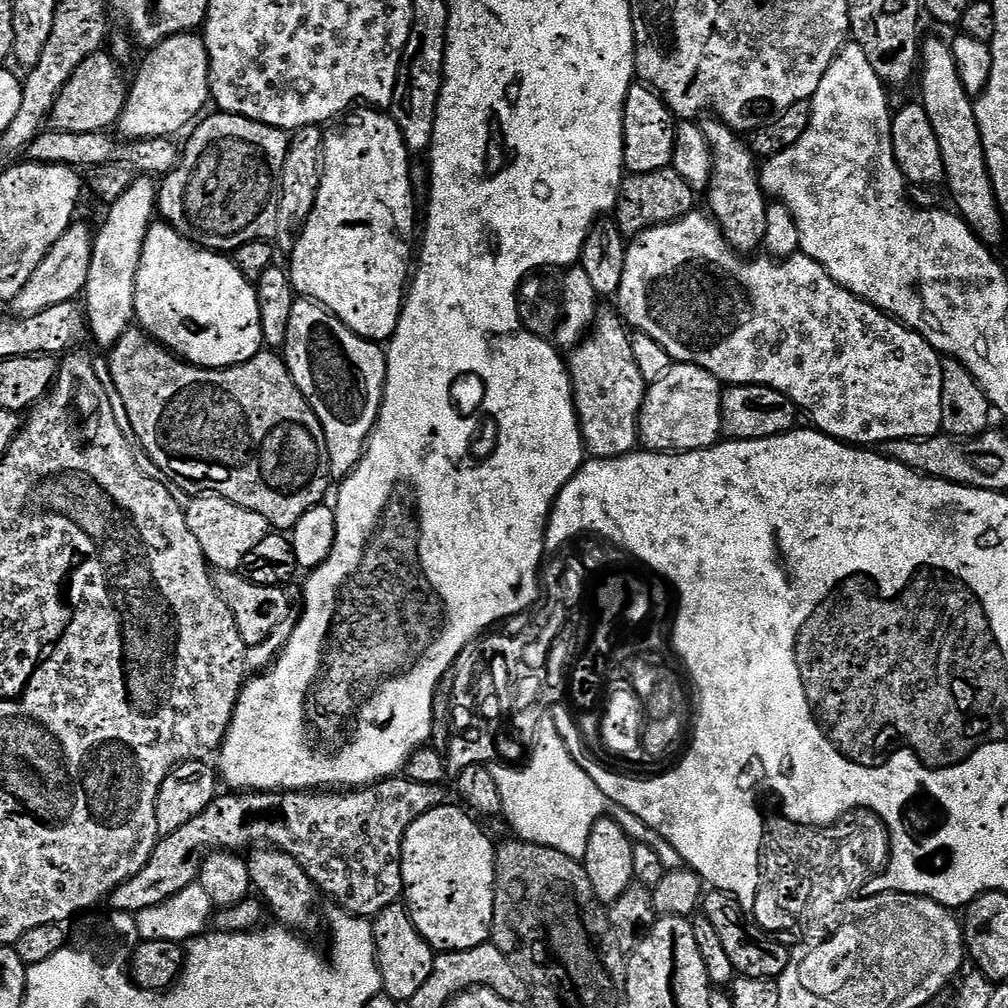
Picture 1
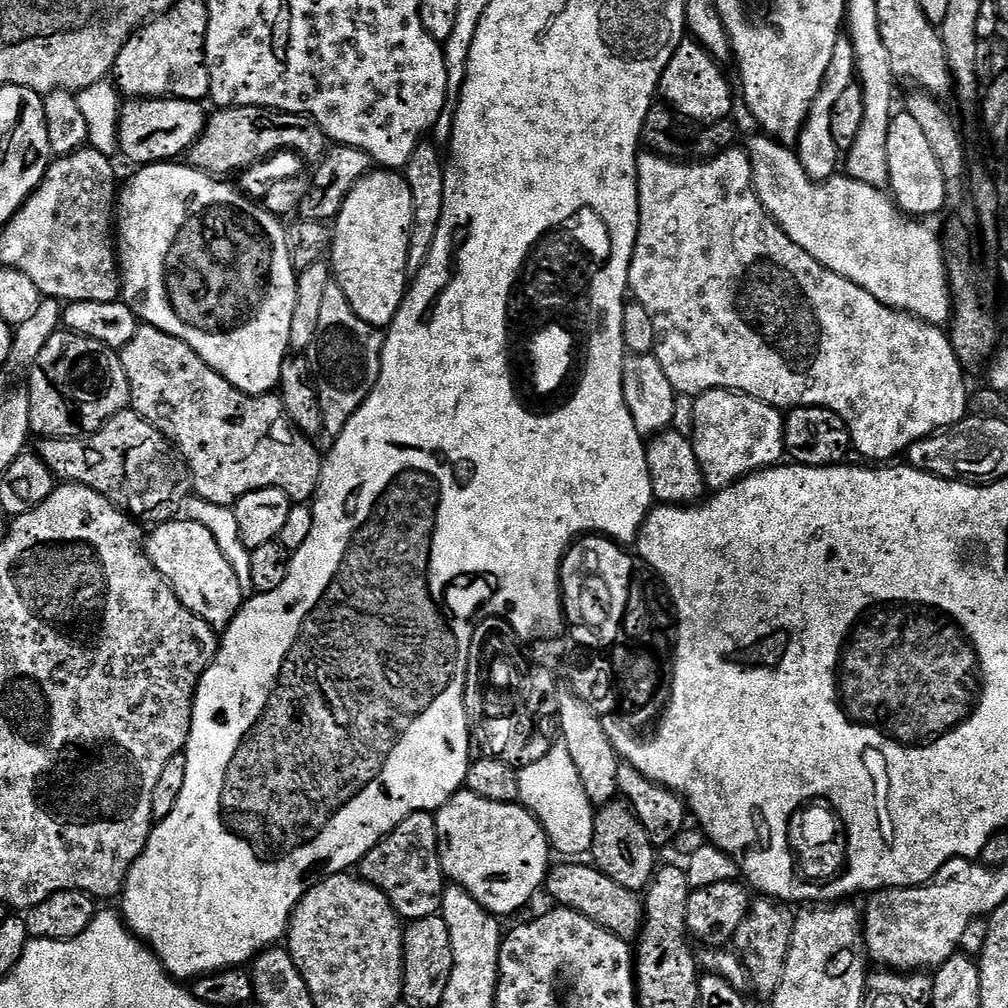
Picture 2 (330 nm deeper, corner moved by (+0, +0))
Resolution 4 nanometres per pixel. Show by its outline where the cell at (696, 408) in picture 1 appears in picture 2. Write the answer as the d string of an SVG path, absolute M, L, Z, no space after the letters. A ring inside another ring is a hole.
M715 388L709 392L701 392L691 401L692 404L692 436L690 443L696 465L704 483L709 489L728 488L747 476L749 472L758 472L761 468L771 468L785 459L784 429L781 415L761 400L752 396L744 396L741 392L730 392L727 388Z

